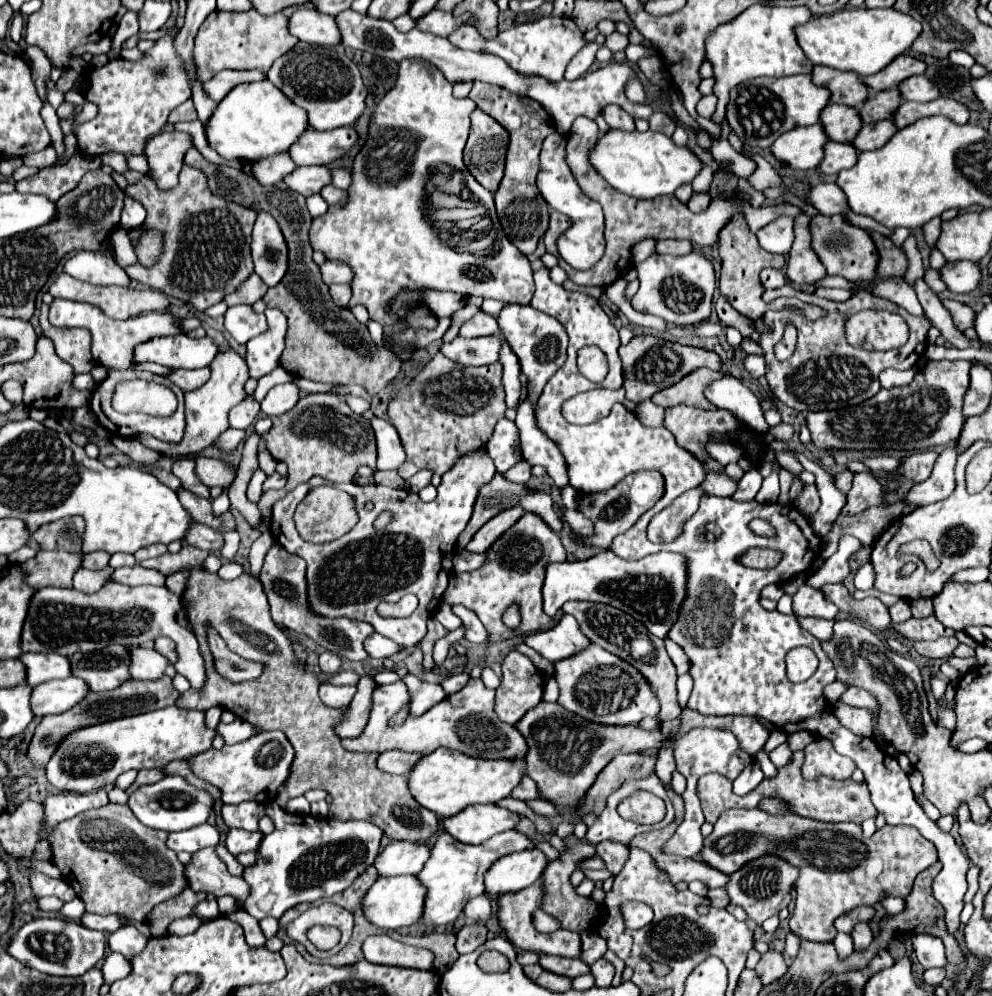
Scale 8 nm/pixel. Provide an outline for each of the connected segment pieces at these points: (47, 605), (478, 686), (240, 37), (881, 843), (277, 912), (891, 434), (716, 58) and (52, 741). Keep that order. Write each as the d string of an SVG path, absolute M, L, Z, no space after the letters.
M107 582L97 594L83 594L77 590L63 588L41 588L31 598L27 620L21 634L23 652L57 652L71 656L73 652L91 652L105 648L107 644L123 646L143 646L145 632L155 632L157 636L169 636L177 644L179 662L175 668L183 674L193 688L201 688L205 682L203 658L197 650L197 640L187 628L179 626L175 612L181 610L181 598L171 590L155 586L129 588L123 584Z
M469 680L469 684L433 706L429 712L425 712L419 718L407 718L401 726L387 726L387 720L407 704L409 692L403 682L377 686L373 690L373 708L369 722L359 738L345 738L341 740L343 748L347 750L367 750L367 752L383 752L389 748L405 750L405 752L419 752L419 754L431 754L437 748L451 748L459 750L467 756L479 756L485 760L517 760L519 756L525 756L527 744L525 738L517 732L515 726L501 722L495 716L493 700L495 692L485 688L481 680Z
M215 10L207 16L195 36L193 60L197 66L197 76L201 82L211 80L219 70L261 70L269 72L271 64L287 54L297 44L297 38L287 32L287 18L277 12L271 16L261 16L253 12L221 12Z
M757 808L751 810L727 810L719 816L715 822L713 832L703 840L703 852L699 856L703 862L723 874L733 874L739 870L745 862L759 858L763 854L777 854L785 858L789 864L797 866L801 870L799 880L795 882L797 900L795 900L795 912L789 918L789 926L793 932L801 934L805 940L811 942L833 942L837 930L833 926L833 920L857 906L871 906L877 904L883 896L899 896L905 898L911 892L915 876L925 870L927 866L937 862L937 850L931 842L927 842L917 828L911 826L883 826L877 830L871 838L865 838L861 832L861 826L853 822L839 822L839 824L827 824L817 820L807 820L801 816L771 816Z
M275 802L267 806L267 816L273 820L275 830L263 838L257 862L243 872L243 880L247 880L251 888L247 912L258 921L265 916L281 918L289 908L301 902L313 904L343 892L379 854L383 832L371 822L343 822L335 818L315 818L311 814L289 814Z
M941 360L941 362L927 362L927 368L919 370L911 384L895 386L895 388L881 388L873 398L865 400L863 404L843 408L841 412L809 412L807 414L807 428L811 430L811 440L819 450L927 450L931 446L941 446L955 442L963 428L963 394L969 388L969 360Z
M751 6L741 12L735 20L727 24L719 24L711 36L707 36L707 56L705 60L713 66L713 94L717 96L717 110L711 116L717 124L725 118L725 104L729 98L729 90L735 88L739 82L757 76L793 76L793 74L809 74L813 64L807 60L803 50L799 48L793 26L811 20L811 10L803 6L795 8L777 8L777 6Z
M161 676L159 680L151 680L151 682L125 680L119 688L115 688L111 692L89 692L89 696L85 696L79 704L75 704L67 712L41 718L41 722L37 724L35 734L31 738L31 744L27 748L27 758L33 764L33 768L45 768L47 762L51 760L53 752L57 752L59 744L67 738L67 734L71 734L79 728L87 728L91 724L101 724L107 720L115 720L115 718L123 718L123 716L135 716L135 714L157 710L157 708L173 706L177 696L179 696L179 692L173 688L169 676Z

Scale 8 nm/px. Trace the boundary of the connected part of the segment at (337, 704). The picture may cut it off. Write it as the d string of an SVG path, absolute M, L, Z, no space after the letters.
M327 682L319 686L319 698L329 708L345 708L355 696L355 692L357 692L357 686L333 686Z

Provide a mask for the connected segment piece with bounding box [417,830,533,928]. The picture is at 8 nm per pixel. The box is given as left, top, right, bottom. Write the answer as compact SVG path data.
M507 830L501 832L489 840L485 840L479 846L471 846L471 844L461 844L455 838L451 838L449 834L441 832L437 836L435 845L431 848L431 855L425 863L423 870L417 874L419 882L423 884L423 888L427 888L427 896L425 896L425 910L423 910L423 924L425 926L447 926L453 924L457 920L457 916L461 914L463 906L467 904L469 898L475 898L479 894L485 892L483 886L483 874L487 872L487 868L501 856L518 852L521 850L529 850L533 844L517 830Z

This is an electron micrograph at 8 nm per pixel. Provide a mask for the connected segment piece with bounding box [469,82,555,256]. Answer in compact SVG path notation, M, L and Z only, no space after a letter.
M473 82L473 90L469 98L477 104L479 110L487 112L491 118L495 118L503 128L509 132L509 148L507 148L507 164L505 164L505 176L499 184L499 190L495 192L495 206L499 222L505 230L505 236L523 252L529 256L535 252L541 236L547 230L549 224L549 204L541 198L535 176L539 172L539 152L543 140L555 132L553 118L545 112L545 108L539 106L539 102L523 98L519 94L507 92L505 88L499 88L495 84L485 82Z

